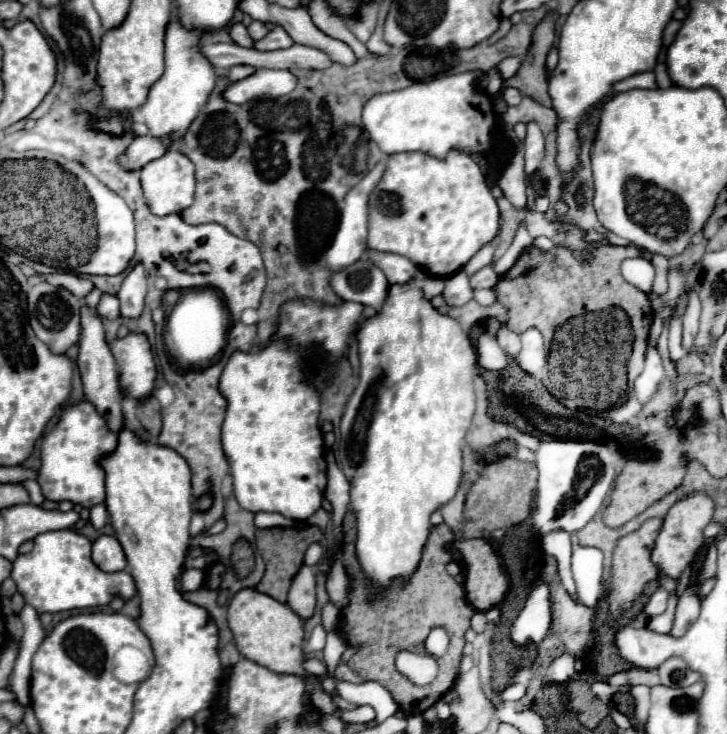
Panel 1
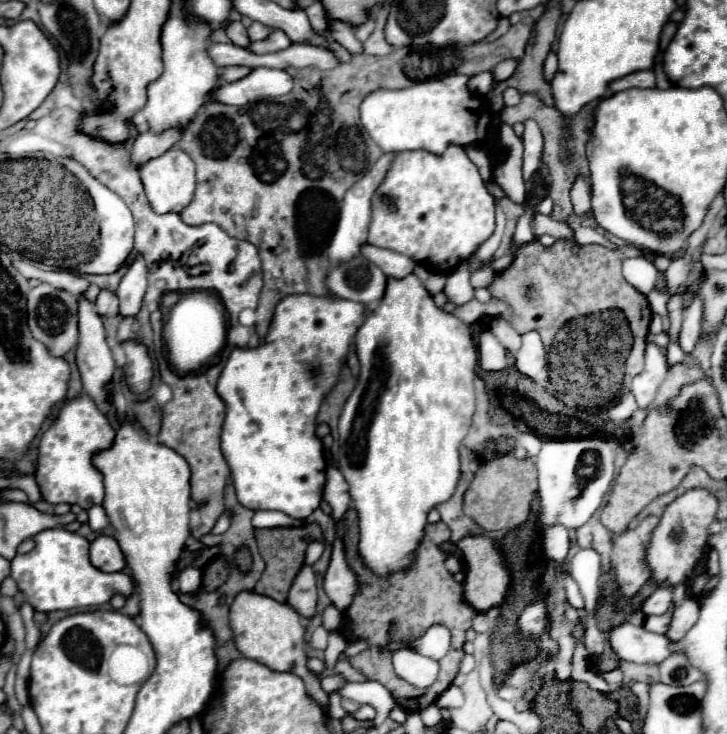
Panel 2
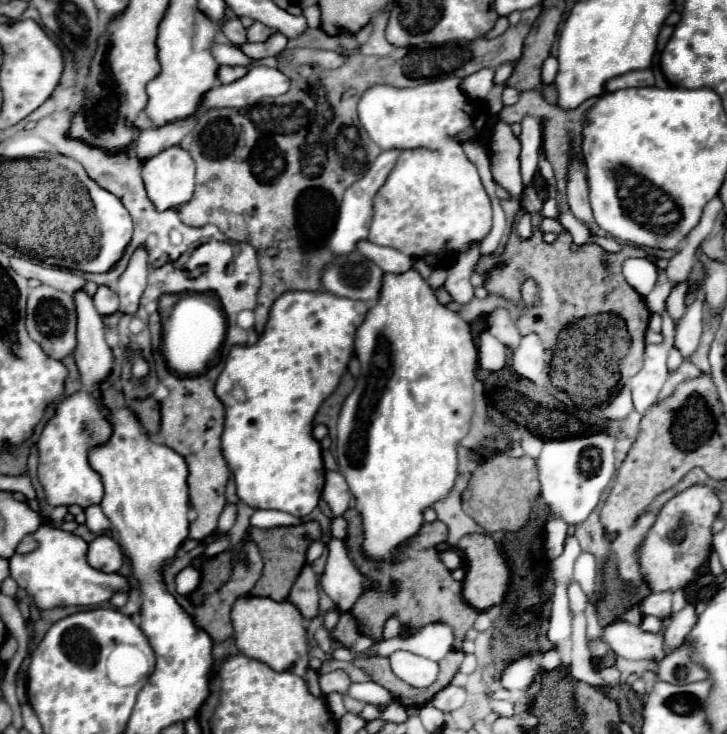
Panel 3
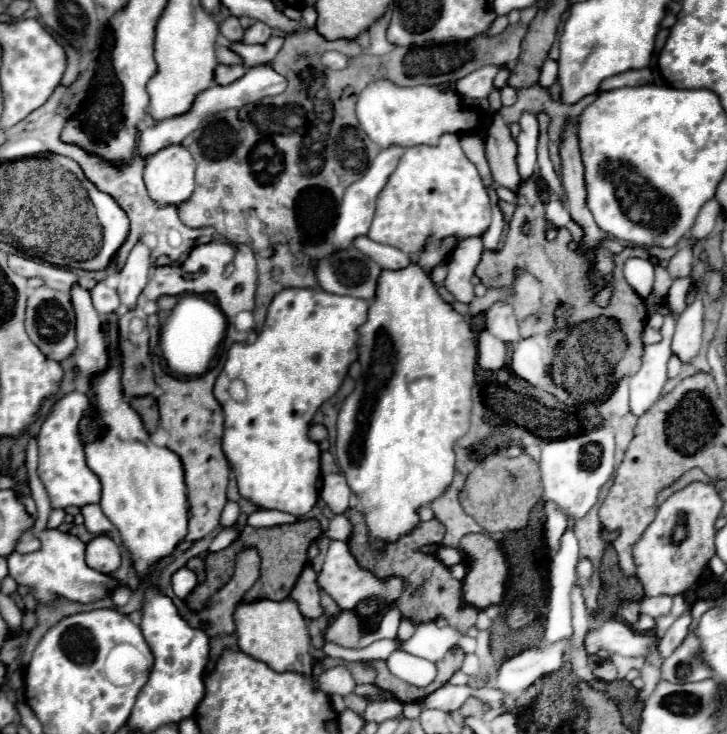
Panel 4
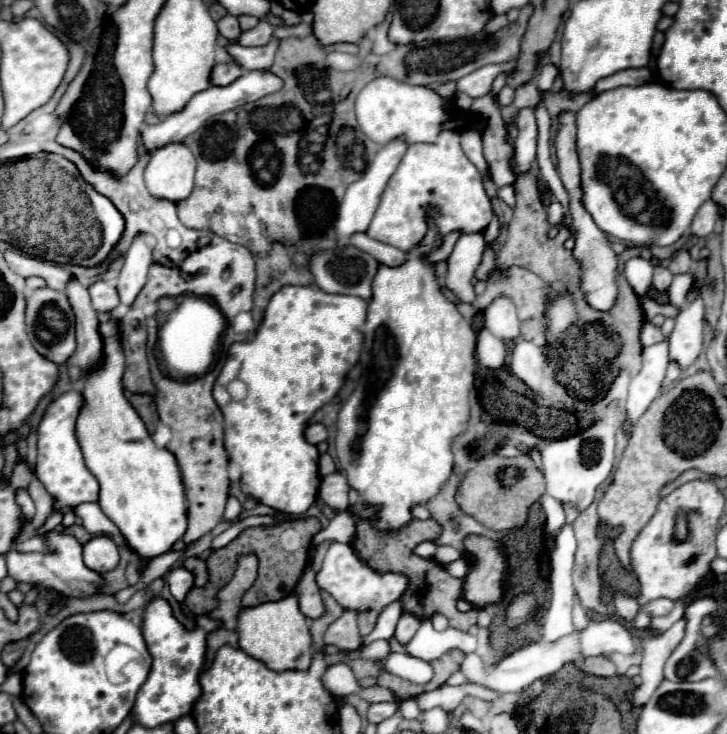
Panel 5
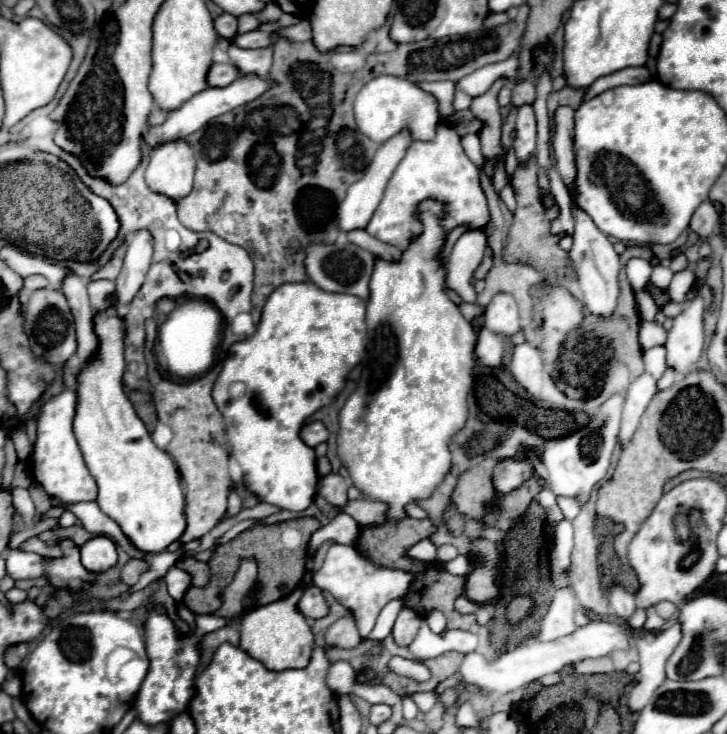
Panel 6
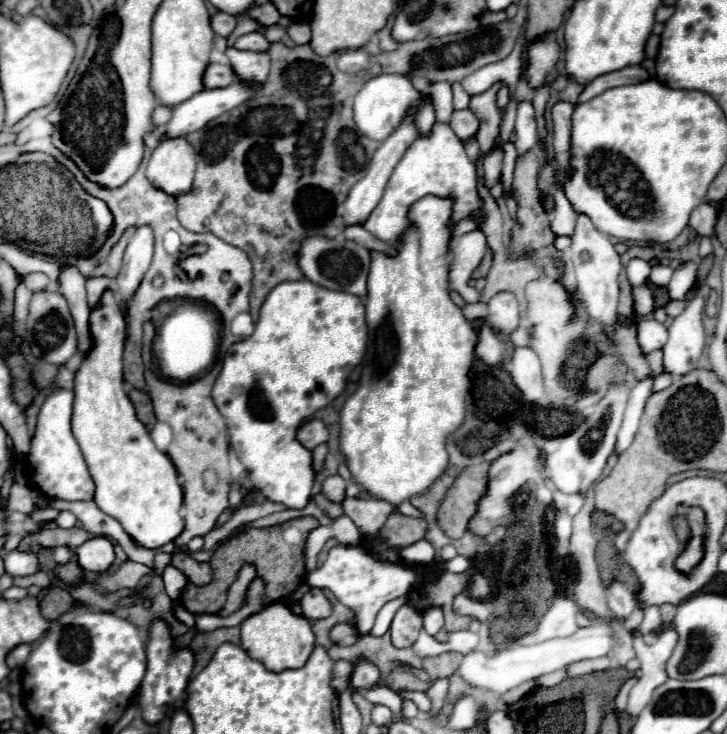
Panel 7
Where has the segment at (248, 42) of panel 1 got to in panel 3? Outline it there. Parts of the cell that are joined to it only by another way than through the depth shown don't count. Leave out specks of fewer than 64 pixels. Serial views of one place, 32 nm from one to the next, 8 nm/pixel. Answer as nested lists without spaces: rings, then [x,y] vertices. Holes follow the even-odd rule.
[[[228,20],[222,24],[222,32],[226,34],[226,38],[236,44],[236,46],[242,46],[246,44],[246,28],[240,24],[240,20]]]

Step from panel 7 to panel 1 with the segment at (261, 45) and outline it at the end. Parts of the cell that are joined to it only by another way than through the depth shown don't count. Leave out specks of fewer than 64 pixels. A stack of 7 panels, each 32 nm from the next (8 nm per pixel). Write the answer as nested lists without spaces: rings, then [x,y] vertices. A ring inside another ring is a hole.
[[[254,20],[254,22],[248,26],[248,34],[252,36],[252,40],[262,40],[262,38],[268,34],[268,28],[266,28],[264,22]]]

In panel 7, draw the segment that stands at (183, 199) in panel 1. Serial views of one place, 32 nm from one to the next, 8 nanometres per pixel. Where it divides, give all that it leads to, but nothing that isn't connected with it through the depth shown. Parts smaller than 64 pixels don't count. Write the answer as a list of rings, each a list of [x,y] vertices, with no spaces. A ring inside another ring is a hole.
[[[168,138],[158,144],[146,168],[154,188],[170,196],[188,194],[196,170],[196,154],[186,138]]]

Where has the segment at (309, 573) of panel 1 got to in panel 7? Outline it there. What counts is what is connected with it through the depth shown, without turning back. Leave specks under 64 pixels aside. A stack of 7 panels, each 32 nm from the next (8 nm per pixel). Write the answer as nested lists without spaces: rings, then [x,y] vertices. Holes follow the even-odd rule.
[[[310,588],[302,598],[300,598],[300,608],[304,618],[308,620],[318,620],[318,618],[326,618],[332,614],[332,606],[326,600],[324,592],[320,588]]]

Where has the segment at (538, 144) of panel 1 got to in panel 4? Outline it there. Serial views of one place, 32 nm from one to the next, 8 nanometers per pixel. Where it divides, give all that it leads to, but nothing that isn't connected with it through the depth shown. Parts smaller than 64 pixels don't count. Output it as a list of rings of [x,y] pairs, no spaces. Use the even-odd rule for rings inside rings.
[[[522,114],[518,142],[518,170],[522,180],[528,180],[536,170],[536,146],[538,146],[538,120],[534,114]]]

